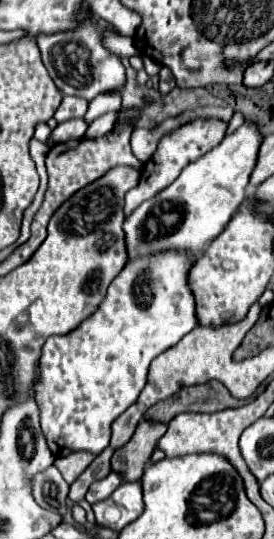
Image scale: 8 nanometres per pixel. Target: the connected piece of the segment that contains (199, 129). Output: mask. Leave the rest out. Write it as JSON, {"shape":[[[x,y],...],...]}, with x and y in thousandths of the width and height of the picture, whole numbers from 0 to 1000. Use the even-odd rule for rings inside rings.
{"shape":[[[723,219],[723,223],[701,223],[628,245],[613,245],[606,252],[591,252],[591,260],[577,263],[577,275],[569,282],[555,286],[555,293],[518,308],[518,319],[511,319],[511,341],[496,349],[482,349],[467,360],[460,360],[460,382],[453,382],[453,397],[474,401],[526,371],[547,371],[562,367],[577,356],[591,356],[606,345],[620,345],[650,323],[664,319],[672,308],[686,308],[693,301],[723,297],[730,289],[745,289],[759,278],[774,278],[781,271],[796,271],[810,263],[810,256],[825,252],[825,237],[832,237],[832,226],[810,226],[810,223],[781,223],[781,219]]]}

